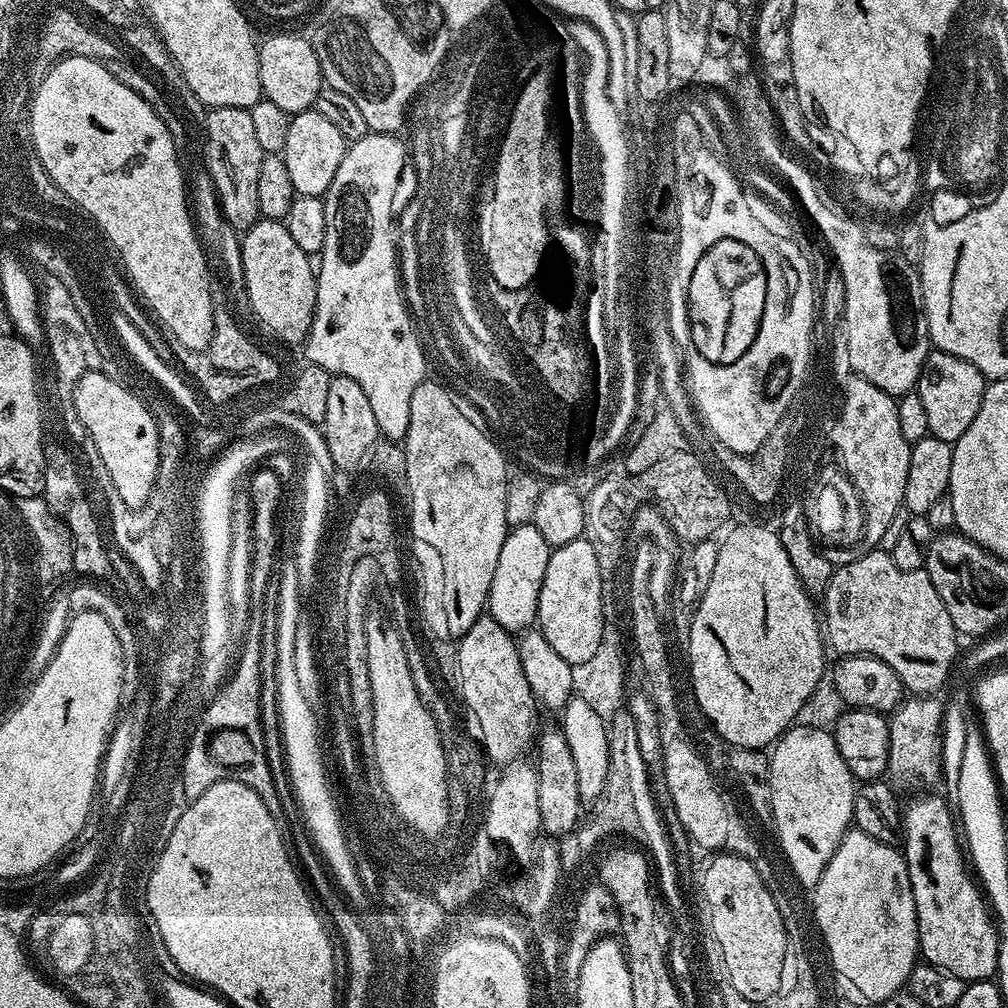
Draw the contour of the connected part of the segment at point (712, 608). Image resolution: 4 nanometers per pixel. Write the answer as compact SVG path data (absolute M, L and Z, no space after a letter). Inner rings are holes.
M748 524L745 528L734 529L725 540L722 540L718 562L714 566L714 574L710 578L710 582L703 585L701 596L697 601L697 603L699 602L698 608L691 615L691 634L686 658L688 663L690 662L694 696L705 716L712 722L715 730L726 740L727 745L757 750L773 745L791 727L801 709L821 683L822 679L820 678L825 655L824 646L812 646L812 644L804 646L804 628L820 626L819 617L816 617L810 599L812 599L811 595L807 592L804 583L796 576L792 559L787 556L779 535L775 531L772 530L771 532L768 528L755 528L754 525Z

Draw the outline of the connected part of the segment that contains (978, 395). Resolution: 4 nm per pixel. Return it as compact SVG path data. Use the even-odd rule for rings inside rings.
M929 351L922 366L920 381L914 389L922 398L922 407L926 409L929 433L955 445L956 440L970 430L970 422L974 422L974 414L978 414L982 406L985 387L986 377L980 373L978 366L949 352Z

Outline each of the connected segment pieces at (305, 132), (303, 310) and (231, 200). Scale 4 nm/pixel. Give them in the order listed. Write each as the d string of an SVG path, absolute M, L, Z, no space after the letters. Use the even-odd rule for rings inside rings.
M320 110L297 112L289 122L289 134L286 135L286 144L282 157L293 182L297 197L323 197L324 191L341 175L346 155L346 139L338 126L330 117Z
M261 218L243 233L240 245L241 260L244 263L244 287L252 308L260 312L260 320L280 340L296 344L311 333L313 317L316 314L317 269L311 264L309 253L298 246L291 236L287 223Z
M214 108L207 113L206 167L212 172L219 189L219 205L227 223L233 229L244 230L244 206L246 196L250 198L254 210L260 210L258 182L263 169L266 153L260 148L254 132L254 123L249 109Z

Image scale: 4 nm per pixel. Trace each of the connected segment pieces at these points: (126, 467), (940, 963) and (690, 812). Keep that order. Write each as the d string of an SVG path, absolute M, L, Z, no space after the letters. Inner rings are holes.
M100 371L86 372L74 390L74 406L78 418L97 446L104 463L103 471L112 479L111 491L120 497L126 508L139 510L154 496L159 474L160 425L145 401L119 382L119 379Z
M912 840L912 844L902 844L910 886L914 890L919 955L929 964L950 970L950 974L958 974L958 978L965 982L992 980L999 966L998 928L966 863L965 853L952 856L952 848L940 848L940 856L924 856L924 852L916 856L916 852L920 852L916 840Z
M686 738L681 742L671 742L663 749L666 782L670 787L670 794L674 798L674 806L677 807L682 826L686 827L688 836L699 849L702 847L706 852L716 852L716 844L722 842L727 829L726 810L723 795L712 777L707 759L701 757Z

